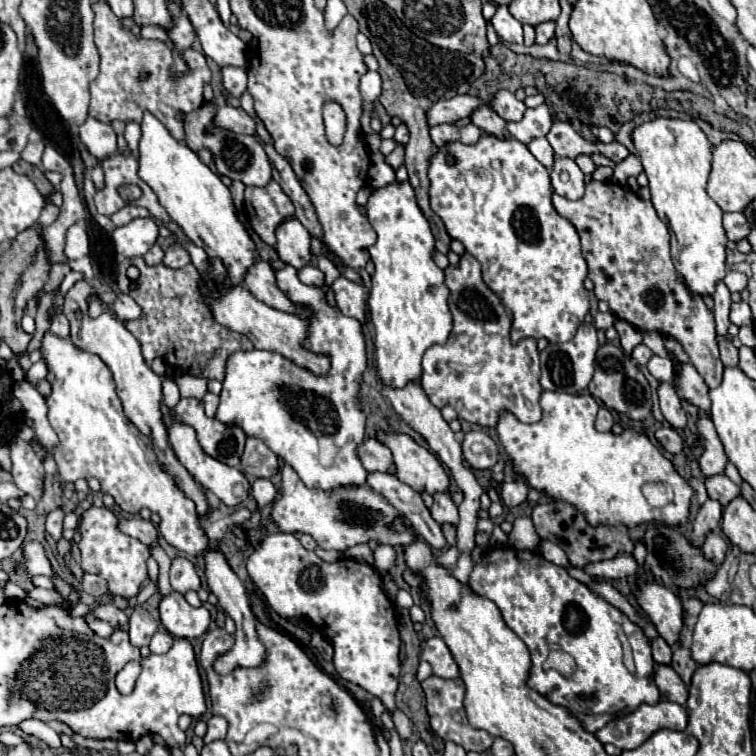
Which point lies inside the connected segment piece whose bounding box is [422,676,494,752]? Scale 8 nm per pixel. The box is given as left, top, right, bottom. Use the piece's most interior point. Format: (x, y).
(444, 698)

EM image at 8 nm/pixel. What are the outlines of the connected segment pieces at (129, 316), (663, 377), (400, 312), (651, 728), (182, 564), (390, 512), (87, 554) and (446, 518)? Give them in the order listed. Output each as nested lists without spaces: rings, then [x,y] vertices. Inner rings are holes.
[[[118,294],[118,298],[112,304],[112,308],[118,314],[118,318],[122,318],[122,320],[140,320],[144,316],[142,308],[126,294]]]
[[[652,356],[646,366],[648,366],[650,374],[652,374],[656,380],[660,380],[660,382],[670,382],[670,380],[672,380],[674,370],[672,370],[672,360],[670,360],[670,358]]]
[[[394,180],[388,186],[374,188],[366,204],[366,216],[378,234],[376,244],[370,246],[370,258],[376,266],[376,272],[372,276],[372,288],[370,288],[370,298],[368,298],[372,324],[376,328],[374,346],[376,346],[378,376],[384,384],[402,388],[408,380],[420,380],[422,376],[420,360],[426,348],[430,348],[432,344],[444,344],[450,336],[452,316],[446,302],[450,296],[450,290],[446,288],[444,272],[434,262],[434,236],[430,232],[428,220],[418,208],[414,188],[410,186],[408,180],[404,182]]]
[[[660,700],[658,704],[642,704],[638,710],[612,720],[608,726],[596,732],[602,744],[614,744],[620,750],[632,750],[644,744],[654,732],[662,728],[684,730],[688,724],[688,712],[684,706]]]
[[[184,556],[174,558],[170,568],[170,584],[180,594],[184,594],[186,590],[200,590],[200,576],[194,562]]]
[[[288,464],[282,466],[282,496],[276,498],[274,510],[272,510],[274,524],[282,532],[310,534],[320,548],[340,550],[340,552],[370,540],[378,544],[402,546],[412,540],[412,530],[404,534],[392,532],[390,524],[396,516],[398,516],[398,510],[394,510],[388,502],[384,502],[380,494],[376,494],[370,488],[364,488],[364,486],[336,488],[334,492],[328,494],[328,492],[322,492],[320,488],[306,488]]]
[[[96,506],[88,508],[82,514],[82,520],[78,526],[78,530],[82,534],[78,548],[82,552],[82,570],[84,572],[94,572],[94,574],[102,576],[108,582],[110,594],[130,598],[140,592],[140,586],[148,576],[146,560],[150,558],[150,550],[140,540],[126,536],[124,532],[118,532],[118,520],[120,518],[108,508],[96,508]]]
[[[434,494],[434,504],[430,512],[438,524],[452,524],[452,526],[458,524],[458,508],[452,502],[450,494]]]

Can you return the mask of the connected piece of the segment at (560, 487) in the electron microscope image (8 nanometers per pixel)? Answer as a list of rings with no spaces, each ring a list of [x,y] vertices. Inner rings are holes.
[[[544,392],[540,404],[544,410],[540,422],[524,424],[514,414],[504,412],[496,426],[506,454],[532,488],[556,500],[570,502],[592,526],[638,526],[652,520],[676,526],[686,522],[694,490],[676,474],[674,466],[644,434],[634,430],[626,430],[618,436],[612,432],[598,432],[594,428],[594,418],[600,406],[588,392]],[[644,484],[666,484],[674,492],[670,504],[660,508],[648,504],[642,494]]]

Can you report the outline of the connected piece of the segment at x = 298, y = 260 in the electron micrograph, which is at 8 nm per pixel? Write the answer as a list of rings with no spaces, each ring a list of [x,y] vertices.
[[[296,218],[286,220],[276,230],[276,238],[278,238],[276,252],[278,252],[282,262],[294,266],[296,270],[300,270],[306,264],[310,264],[310,258],[312,258],[310,234]]]

